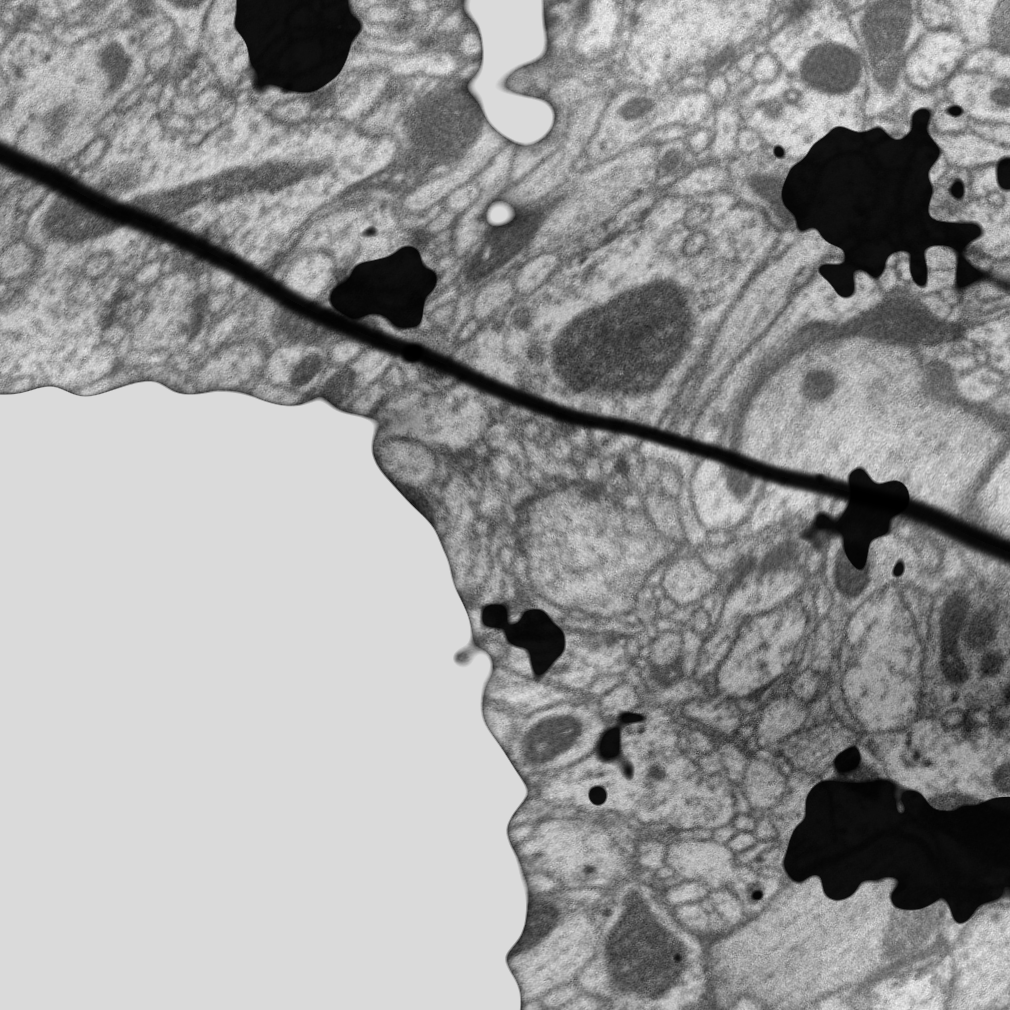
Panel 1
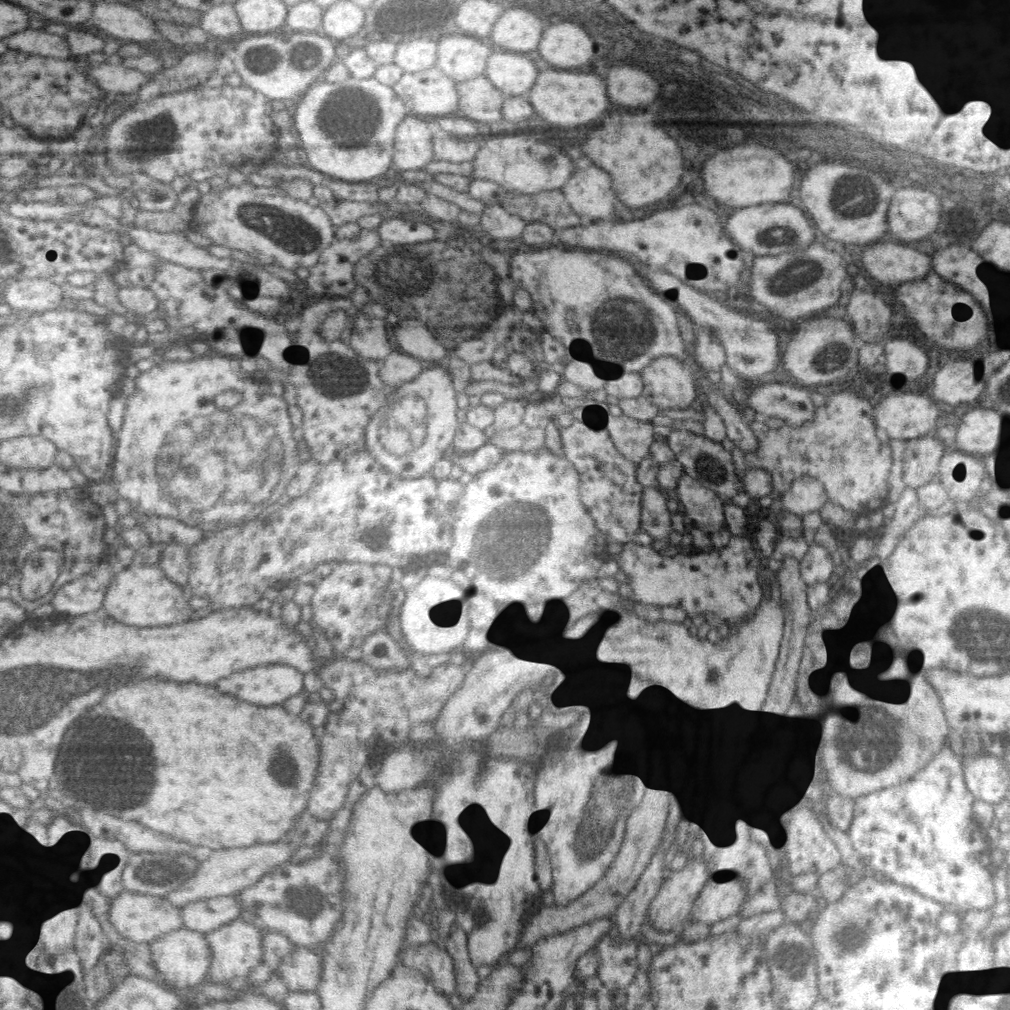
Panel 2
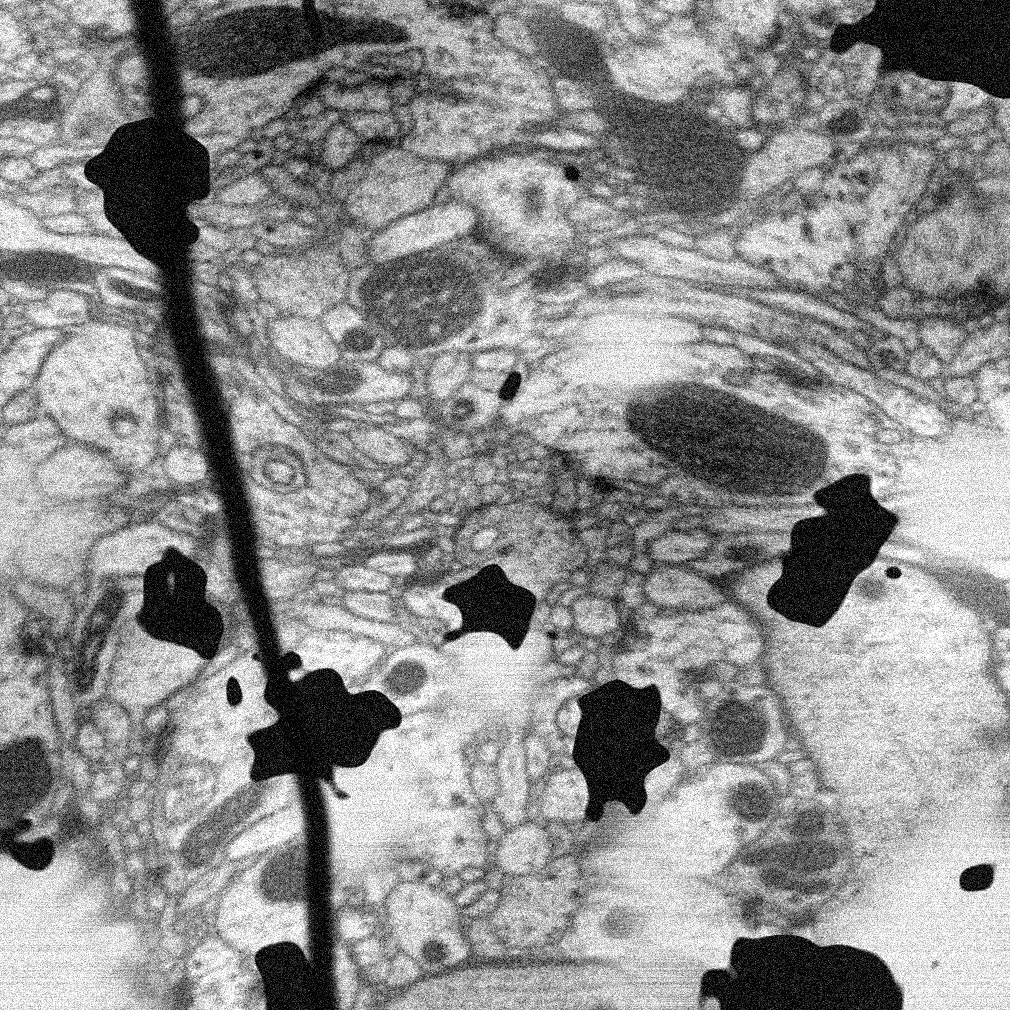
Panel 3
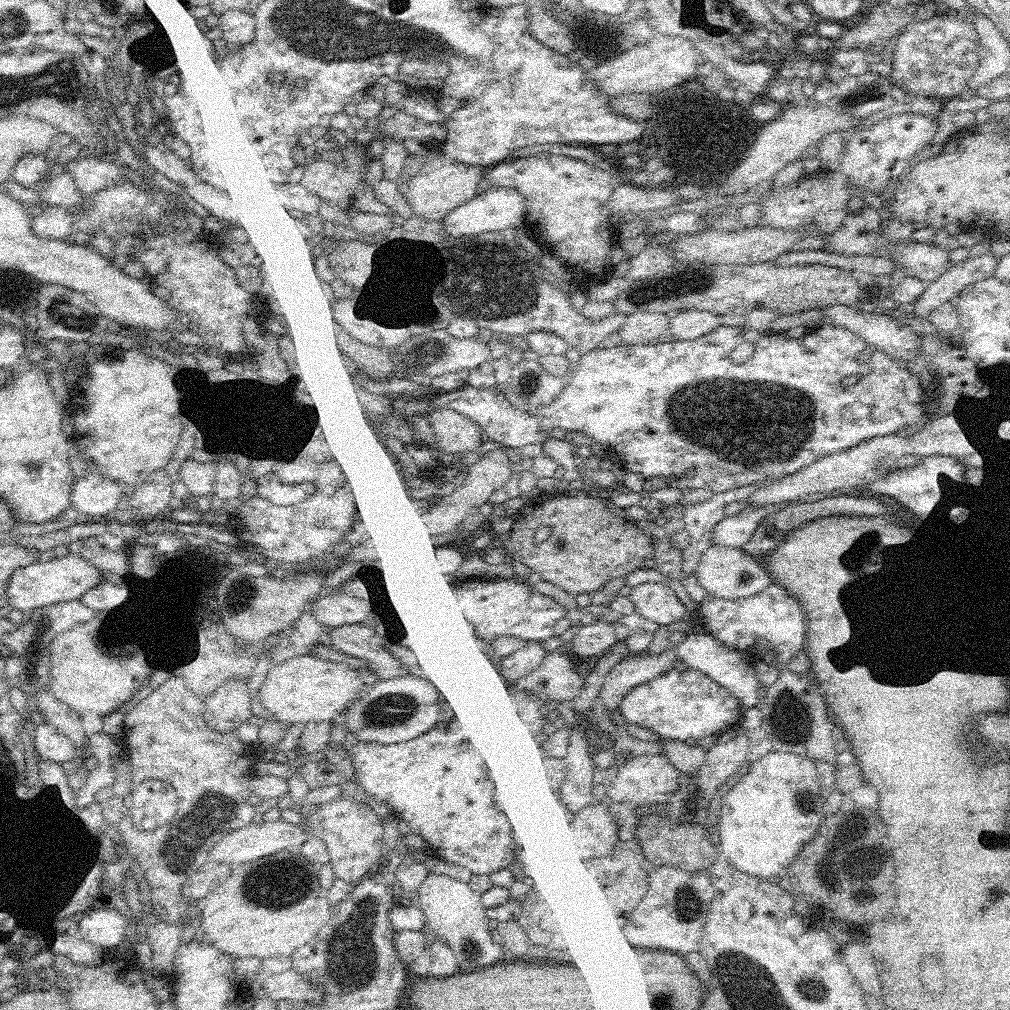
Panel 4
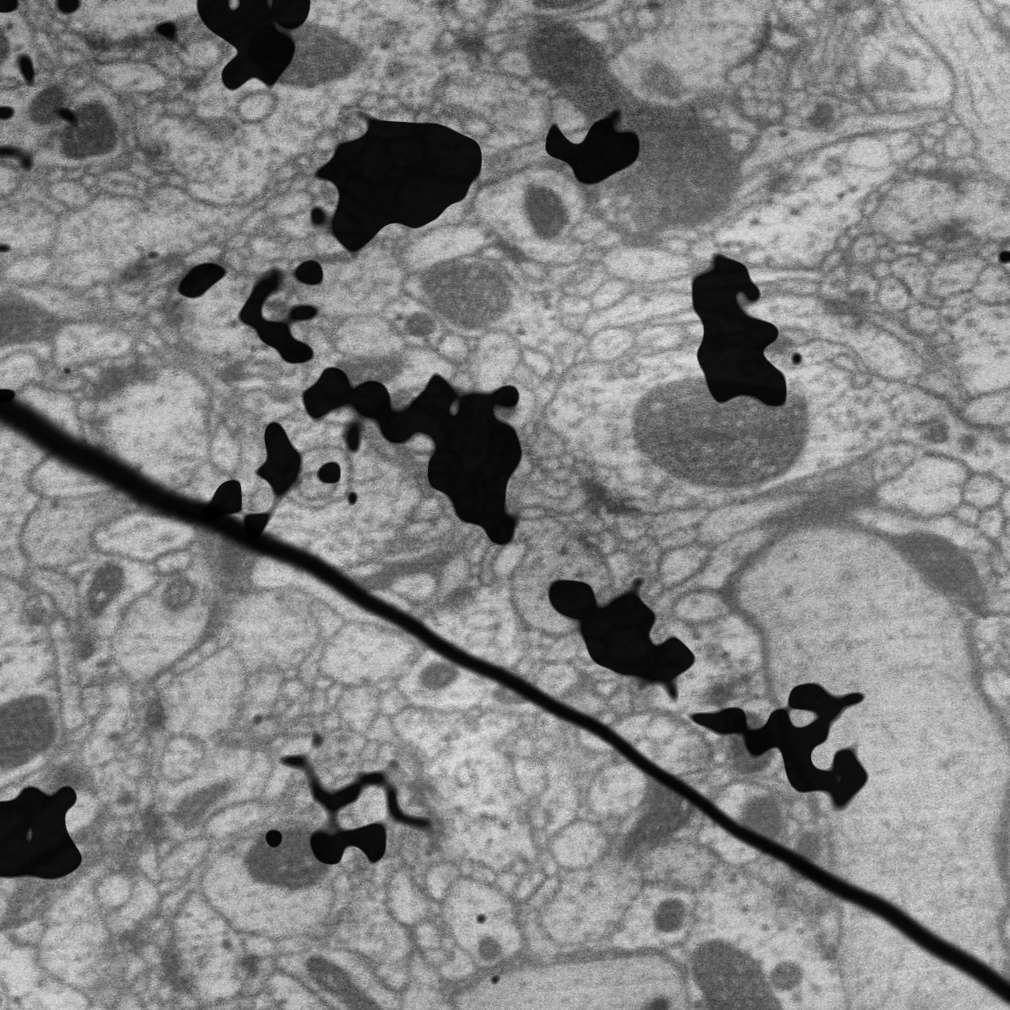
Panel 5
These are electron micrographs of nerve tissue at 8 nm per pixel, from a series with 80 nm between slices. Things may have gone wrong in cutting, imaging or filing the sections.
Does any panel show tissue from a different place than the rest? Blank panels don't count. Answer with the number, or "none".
2

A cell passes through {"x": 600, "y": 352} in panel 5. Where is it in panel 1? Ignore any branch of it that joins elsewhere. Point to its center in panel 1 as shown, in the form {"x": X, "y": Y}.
{"x": 490, "y": 301}

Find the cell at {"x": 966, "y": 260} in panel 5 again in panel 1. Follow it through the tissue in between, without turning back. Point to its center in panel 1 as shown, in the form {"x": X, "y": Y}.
{"x": 728, "y": 115}

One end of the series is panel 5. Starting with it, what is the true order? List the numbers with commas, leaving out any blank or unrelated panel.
5, 3, 4, 1

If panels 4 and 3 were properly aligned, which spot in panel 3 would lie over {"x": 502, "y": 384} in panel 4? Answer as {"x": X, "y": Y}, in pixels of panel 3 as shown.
{"x": 433, "y": 408}

